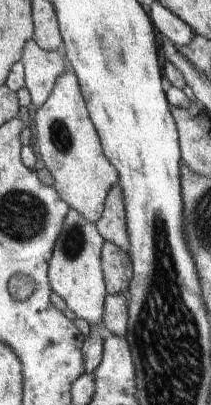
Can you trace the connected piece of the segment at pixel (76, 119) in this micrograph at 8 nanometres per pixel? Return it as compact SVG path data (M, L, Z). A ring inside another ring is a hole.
M65 70L58 77L52 94L36 111L32 127L40 159L54 178L58 196L88 222L101 219L108 193L118 185L114 165L103 155L99 136L90 120L76 75Z

